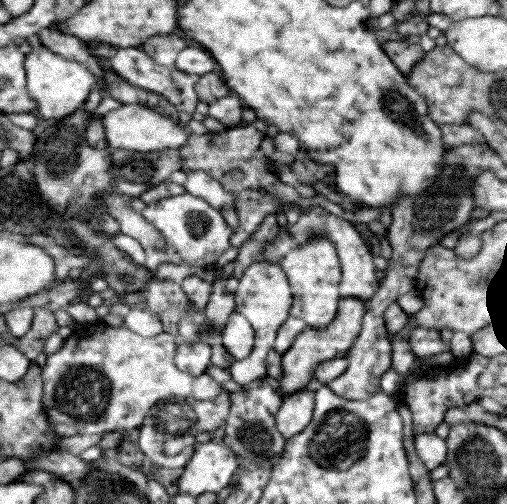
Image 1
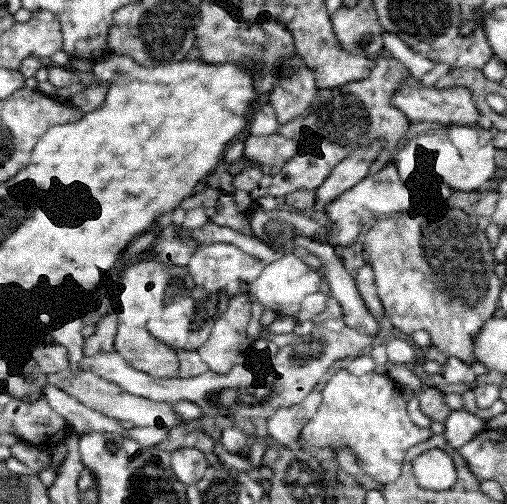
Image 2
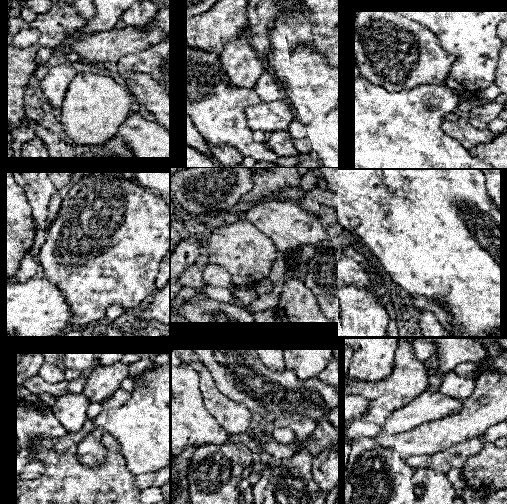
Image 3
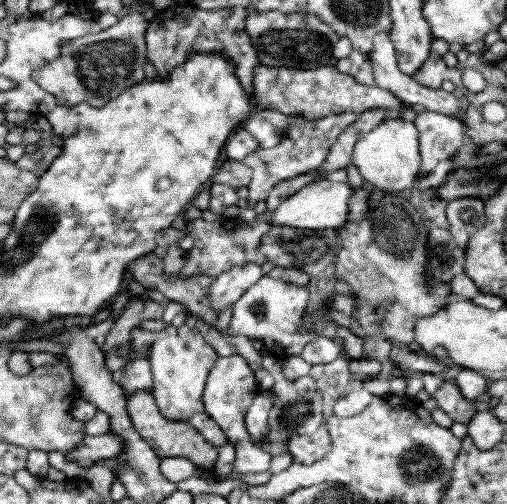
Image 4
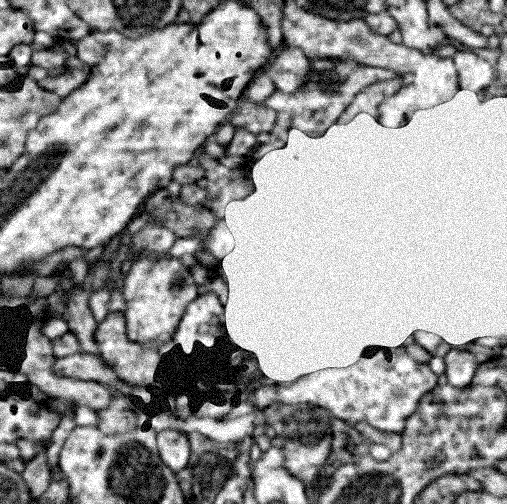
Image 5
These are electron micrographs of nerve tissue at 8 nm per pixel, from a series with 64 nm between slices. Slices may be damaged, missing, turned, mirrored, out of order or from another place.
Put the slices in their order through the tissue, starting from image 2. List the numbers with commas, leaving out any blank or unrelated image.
2, 3, 5, 4, 1

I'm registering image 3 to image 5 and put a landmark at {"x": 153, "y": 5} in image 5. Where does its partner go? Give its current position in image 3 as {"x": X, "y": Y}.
{"x": 381, "y": 55}

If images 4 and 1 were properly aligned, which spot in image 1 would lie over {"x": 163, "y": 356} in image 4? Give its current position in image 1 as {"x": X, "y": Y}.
{"x": 326, "y": 255}

